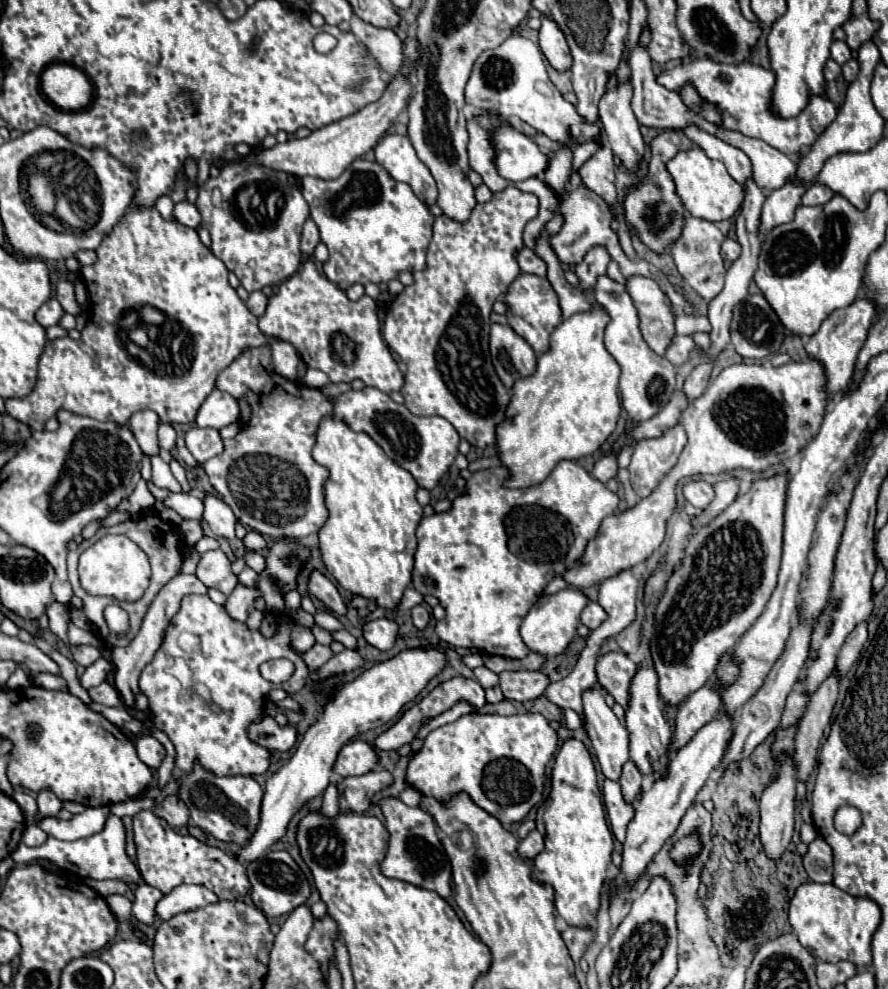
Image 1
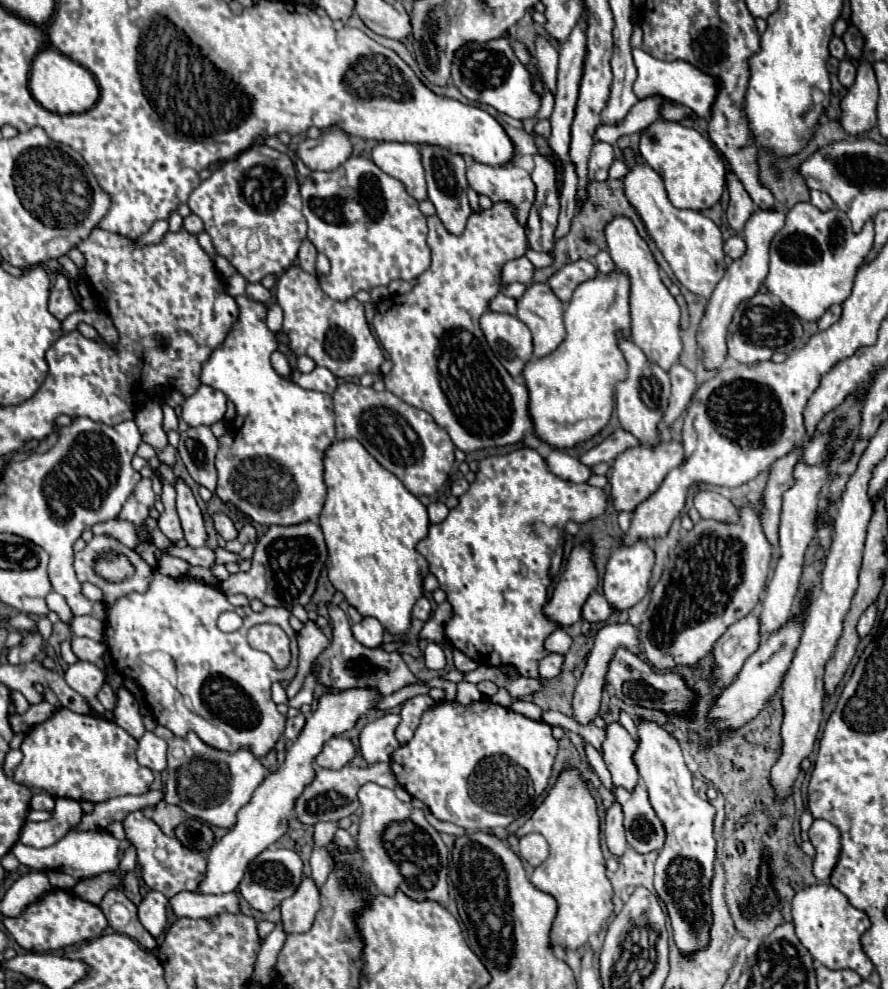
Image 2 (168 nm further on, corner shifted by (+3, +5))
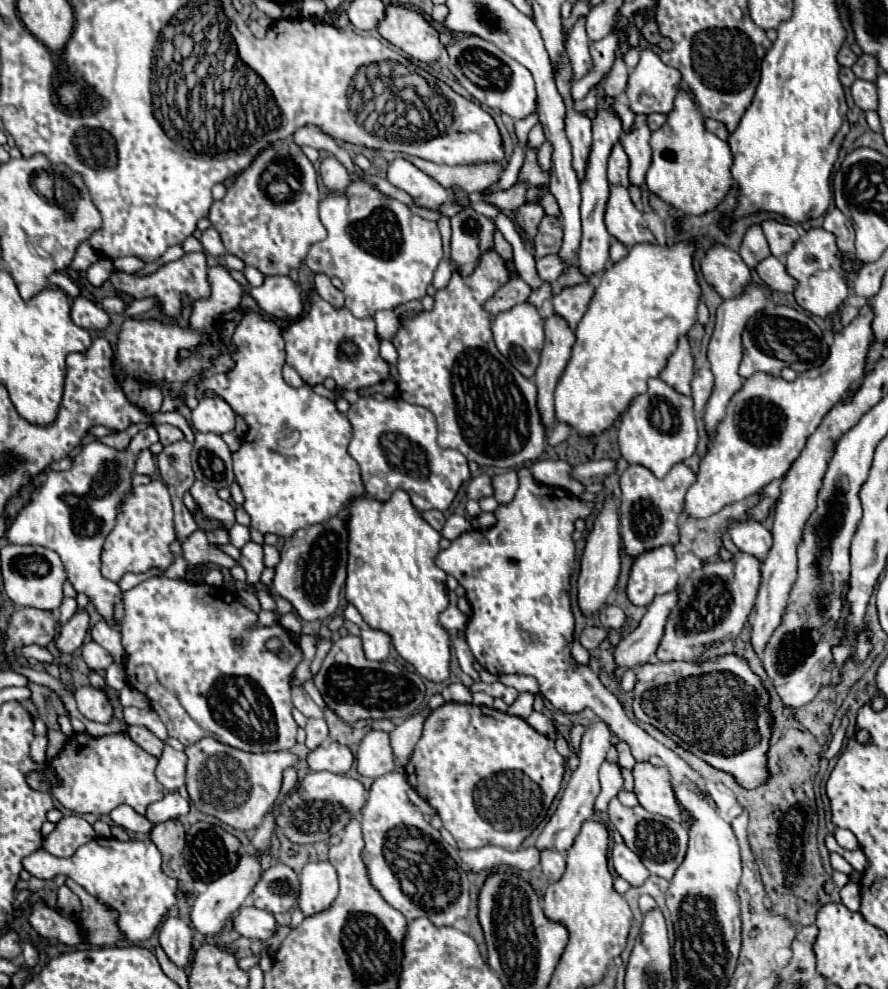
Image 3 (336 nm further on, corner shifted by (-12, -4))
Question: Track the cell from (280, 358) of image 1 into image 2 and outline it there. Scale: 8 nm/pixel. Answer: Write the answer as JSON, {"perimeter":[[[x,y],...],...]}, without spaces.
{"perimeter":[[[278,350],[272,354],[272,368],[274,368],[280,376],[284,376],[284,378],[288,378],[290,372],[292,372],[292,368],[290,368],[286,356],[284,356],[282,352],[278,352]]]}

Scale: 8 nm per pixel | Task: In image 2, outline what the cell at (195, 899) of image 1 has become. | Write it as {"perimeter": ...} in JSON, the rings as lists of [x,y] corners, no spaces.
{"perimeter":[[[180,892],[170,900],[170,906],[176,916],[188,918],[214,918],[226,912],[240,912],[236,892],[228,894],[194,894],[194,892]]]}

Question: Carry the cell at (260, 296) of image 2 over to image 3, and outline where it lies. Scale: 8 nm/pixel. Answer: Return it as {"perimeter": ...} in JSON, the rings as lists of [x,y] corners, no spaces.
{"perimeter":[[[267,277],[261,287],[251,289],[263,313],[279,319],[295,319],[301,309],[301,291],[289,277]]]}

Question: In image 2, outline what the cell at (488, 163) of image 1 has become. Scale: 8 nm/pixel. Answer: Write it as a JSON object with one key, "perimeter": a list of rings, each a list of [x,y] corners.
{"perimeter":[[[470,162],[466,178],[476,194],[484,194],[492,202],[512,204],[516,210],[516,220],[526,226],[528,210],[534,198],[532,178],[526,170],[514,166],[486,166],[480,162]]]}

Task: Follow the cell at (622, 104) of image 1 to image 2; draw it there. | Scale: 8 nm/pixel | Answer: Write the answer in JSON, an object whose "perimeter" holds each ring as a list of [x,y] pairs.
{"perimeter":[[[630,150],[624,152],[624,158],[628,162],[628,174],[624,178],[624,186],[626,186],[626,198],[630,200],[630,204],[636,208],[636,212],[642,216],[652,240],[658,244],[658,248],[662,250],[664,258],[668,260],[670,268],[674,270],[678,282],[688,288],[690,292],[708,298],[716,286],[716,282],[720,282],[720,278],[724,276],[726,270],[726,256],[724,256],[724,240],[722,240],[722,232],[720,228],[706,218],[704,214],[696,212],[696,210],[680,210],[674,208],[668,202],[664,184],[660,182],[660,176],[654,170],[648,170],[648,166],[644,164],[636,164],[634,154]]]}

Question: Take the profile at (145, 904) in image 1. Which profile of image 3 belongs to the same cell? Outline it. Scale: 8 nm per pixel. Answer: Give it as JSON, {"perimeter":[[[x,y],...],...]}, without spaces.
{"perimeter":[[[167,917],[159,927],[159,943],[167,957],[177,967],[187,967],[189,957],[193,953],[191,949],[193,931],[181,917]]]}

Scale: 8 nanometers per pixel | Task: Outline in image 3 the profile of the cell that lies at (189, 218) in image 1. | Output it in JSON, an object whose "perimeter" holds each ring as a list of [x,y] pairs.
{"perimeter":[[[209,227],[207,231],[203,231],[203,237],[201,237],[201,243],[203,243],[203,249],[213,255],[213,257],[223,257],[225,255],[225,247],[221,243],[221,237],[217,233],[215,227]]]}

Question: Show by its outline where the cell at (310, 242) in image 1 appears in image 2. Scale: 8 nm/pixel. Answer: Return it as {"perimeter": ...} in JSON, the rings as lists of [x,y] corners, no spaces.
{"perimeter":[[[304,240],[302,246],[300,246],[300,252],[298,252],[298,262],[300,262],[300,268],[312,276],[318,278],[318,272],[316,272],[316,248],[312,246],[312,242]]]}

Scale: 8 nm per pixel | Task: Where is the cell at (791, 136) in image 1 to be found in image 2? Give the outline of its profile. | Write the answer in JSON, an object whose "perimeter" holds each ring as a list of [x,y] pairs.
{"perimeter":[[[640,48],[632,50],[632,56],[634,56],[634,66],[638,68],[634,92],[640,100],[648,98],[648,96],[662,96],[666,100],[680,102],[680,104],[696,110],[696,114],[700,114],[700,118],[708,116],[708,106],[712,106],[712,94],[716,94],[716,82],[712,82],[712,78],[708,78],[708,74],[700,74],[700,70],[696,70],[694,66],[688,66],[688,62],[658,60]]]}

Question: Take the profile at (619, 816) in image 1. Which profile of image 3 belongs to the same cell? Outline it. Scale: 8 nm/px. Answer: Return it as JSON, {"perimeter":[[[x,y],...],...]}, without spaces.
{"perimeter":[[[617,843],[617,845],[613,847],[611,857],[613,857],[613,867],[615,867],[615,871],[619,873],[619,877],[627,879],[633,887],[641,885],[641,883],[651,875],[651,873],[645,869],[645,865],[641,863],[639,855],[635,855],[625,843]]]}

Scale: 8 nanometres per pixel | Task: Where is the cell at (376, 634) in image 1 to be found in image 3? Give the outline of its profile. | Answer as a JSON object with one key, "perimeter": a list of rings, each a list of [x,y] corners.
{"perimeter":[[[369,627],[369,629],[361,631],[361,641],[363,641],[363,651],[365,651],[367,659],[385,661],[389,657],[391,637],[387,633]]]}

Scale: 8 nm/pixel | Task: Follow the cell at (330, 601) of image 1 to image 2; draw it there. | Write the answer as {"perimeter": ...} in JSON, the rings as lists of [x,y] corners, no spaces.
{"perimeter":[[[328,606],[330,622],[332,622],[332,640],[330,646],[316,658],[316,664],[320,666],[316,672],[316,682],[326,686],[328,690],[352,690],[352,688],[368,688],[376,690],[380,696],[388,696],[398,692],[404,686],[418,684],[418,678],[410,672],[406,662],[402,660],[400,652],[384,652],[382,648],[366,648],[356,642],[356,638],[350,632],[348,616],[338,606]]]}

